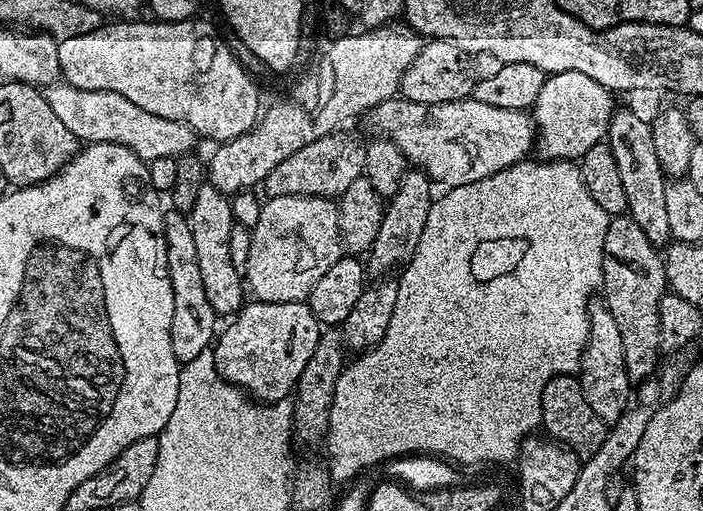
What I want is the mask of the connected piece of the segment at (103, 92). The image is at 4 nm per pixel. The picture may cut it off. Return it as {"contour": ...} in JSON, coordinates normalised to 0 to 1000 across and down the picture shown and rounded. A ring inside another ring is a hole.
{"contour":[[[90,160],[70,164],[61,174],[65,200],[71,200],[71,215],[83,223],[110,270],[121,284],[172,282],[179,286],[202,315],[219,309],[252,309],[272,299],[282,280],[282,268],[269,243],[248,239],[242,231],[225,231],[225,223],[202,215],[185,192],[174,192],[174,184],[162,184],[149,172],[107,172]]]}

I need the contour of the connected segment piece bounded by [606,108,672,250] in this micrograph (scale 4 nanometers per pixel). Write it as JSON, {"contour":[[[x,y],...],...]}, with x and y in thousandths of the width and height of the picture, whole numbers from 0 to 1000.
{"contour":[[[888,211],[872,217],[865,249],[862,278],[871,288],[873,317],[879,317],[879,341],[885,346],[885,372],[890,372],[892,421],[898,423],[913,458],[925,470],[935,489],[943,487],[956,470],[953,432],[947,413],[947,372],[952,354],[942,325],[936,325],[936,299],[930,295],[927,245],[905,219]]]}

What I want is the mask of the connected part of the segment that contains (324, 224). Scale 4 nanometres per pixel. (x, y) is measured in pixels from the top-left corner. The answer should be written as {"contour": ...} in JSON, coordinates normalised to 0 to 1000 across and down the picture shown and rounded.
{"contour":[[[388,384],[377,389],[370,403],[367,434],[356,448],[356,505],[346,538],[350,564],[360,581],[373,591],[432,591],[447,552],[475,521],[486,499],[484,458],[484,417],[477,389],[465,384]]]}

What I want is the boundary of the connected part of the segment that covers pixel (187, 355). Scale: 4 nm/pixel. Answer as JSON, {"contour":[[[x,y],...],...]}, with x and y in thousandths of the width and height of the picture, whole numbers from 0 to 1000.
{"contour":[[[249,411],[233,425],[233,481],[230,509],[248,568],[248,622],[242,638],[242,685],[257,716],[269,712],[282,693],[297,687],[309,656],[310,620],[293,583],[287,562],[287,536],[282,530],[282,495],[276,483],[276,458],[270,458],[266,421]]]}

